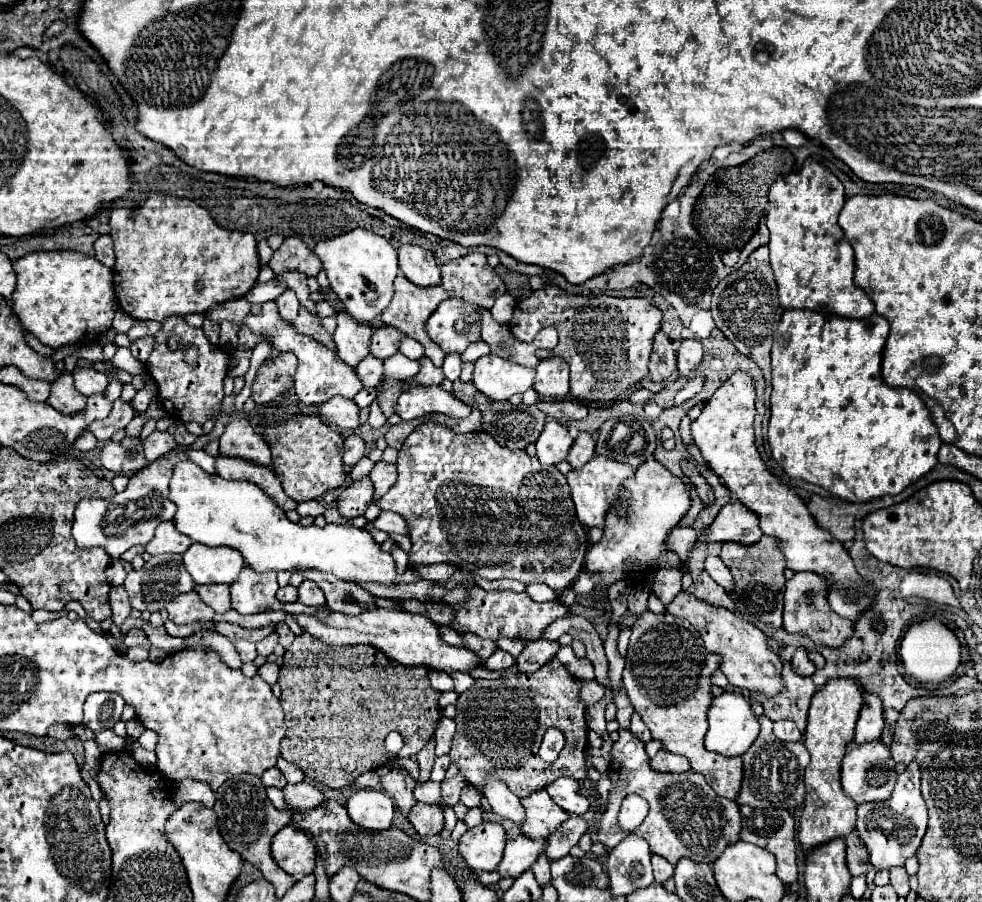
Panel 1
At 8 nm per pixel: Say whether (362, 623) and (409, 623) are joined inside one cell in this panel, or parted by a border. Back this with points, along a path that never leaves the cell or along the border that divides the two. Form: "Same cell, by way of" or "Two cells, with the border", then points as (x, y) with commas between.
Same cell, by way of (363, 627), (370, 623)

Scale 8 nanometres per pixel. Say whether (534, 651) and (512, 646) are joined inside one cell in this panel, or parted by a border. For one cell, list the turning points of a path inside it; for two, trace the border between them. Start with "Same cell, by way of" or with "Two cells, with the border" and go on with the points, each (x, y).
Two cells, with the border (515, 658), (517, 658), (517, 656), (519, 656), (519, 654), (523, 652), (523, 648), (525, 648), (526, 641)

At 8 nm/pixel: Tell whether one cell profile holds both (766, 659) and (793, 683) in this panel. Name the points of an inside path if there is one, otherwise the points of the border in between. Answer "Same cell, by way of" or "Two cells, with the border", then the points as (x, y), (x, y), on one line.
Two cells, with the border (750, 691), (763, 693), (766, 697), (775, 697), (782, 690), (783, 663), (779, 660), (776, 651), (770, 647), (769, 636)

